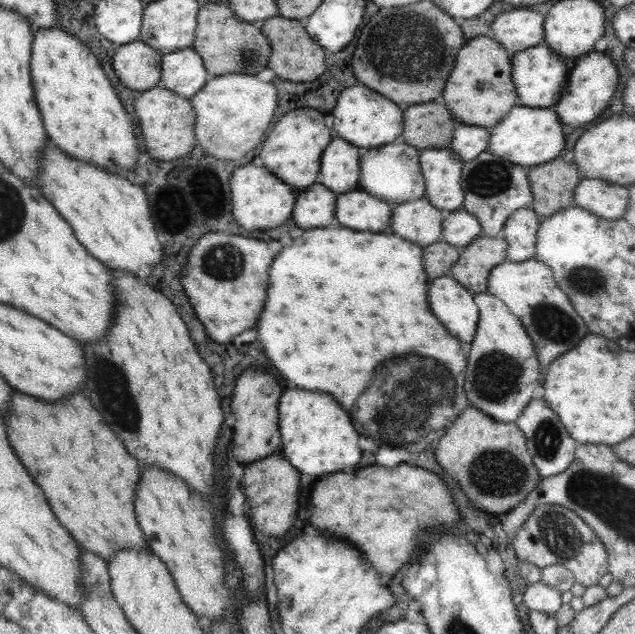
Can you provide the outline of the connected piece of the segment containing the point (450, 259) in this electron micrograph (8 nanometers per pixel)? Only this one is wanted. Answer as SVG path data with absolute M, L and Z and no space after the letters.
M437 240L435 243L423 246L421 259L423 259L423 269L427 273L427 279L435 279L441 275L448 275L450 267L457 261L460 250L451 245Z

